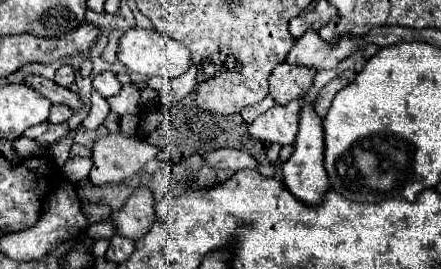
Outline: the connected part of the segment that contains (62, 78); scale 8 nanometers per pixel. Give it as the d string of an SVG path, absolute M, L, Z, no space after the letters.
M61 65L55 73L55 83L61 87L69 87L75 81L75 69L71 65Z

